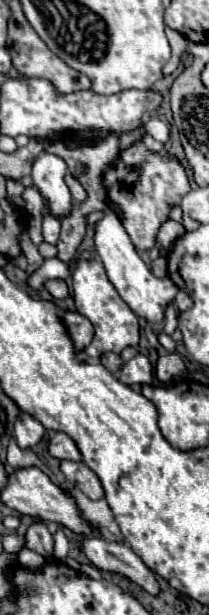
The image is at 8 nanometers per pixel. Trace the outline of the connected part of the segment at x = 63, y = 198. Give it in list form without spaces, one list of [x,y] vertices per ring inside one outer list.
[[[41,153],[41,157],[35,159],[31,173],[37,191],[47,201],[49,213],[57,219],[61,219],[61,215],[69,215],[69,207],[73,207],[73,197],[63,181],[65,169],[67,165],[63,159],[51,153]]]

